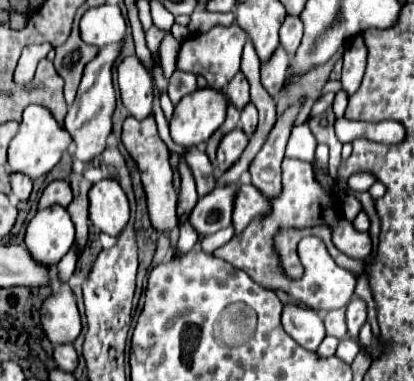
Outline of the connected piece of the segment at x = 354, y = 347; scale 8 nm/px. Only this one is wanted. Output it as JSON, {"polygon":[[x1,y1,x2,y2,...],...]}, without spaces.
{"polygon":[[343,338,339,342,339,346,337,346,337,352,335,352,335,356,339,360,343,360,345,364,351,364,357,354,359,354,359,344,355,340,351,340,351,338]]}

